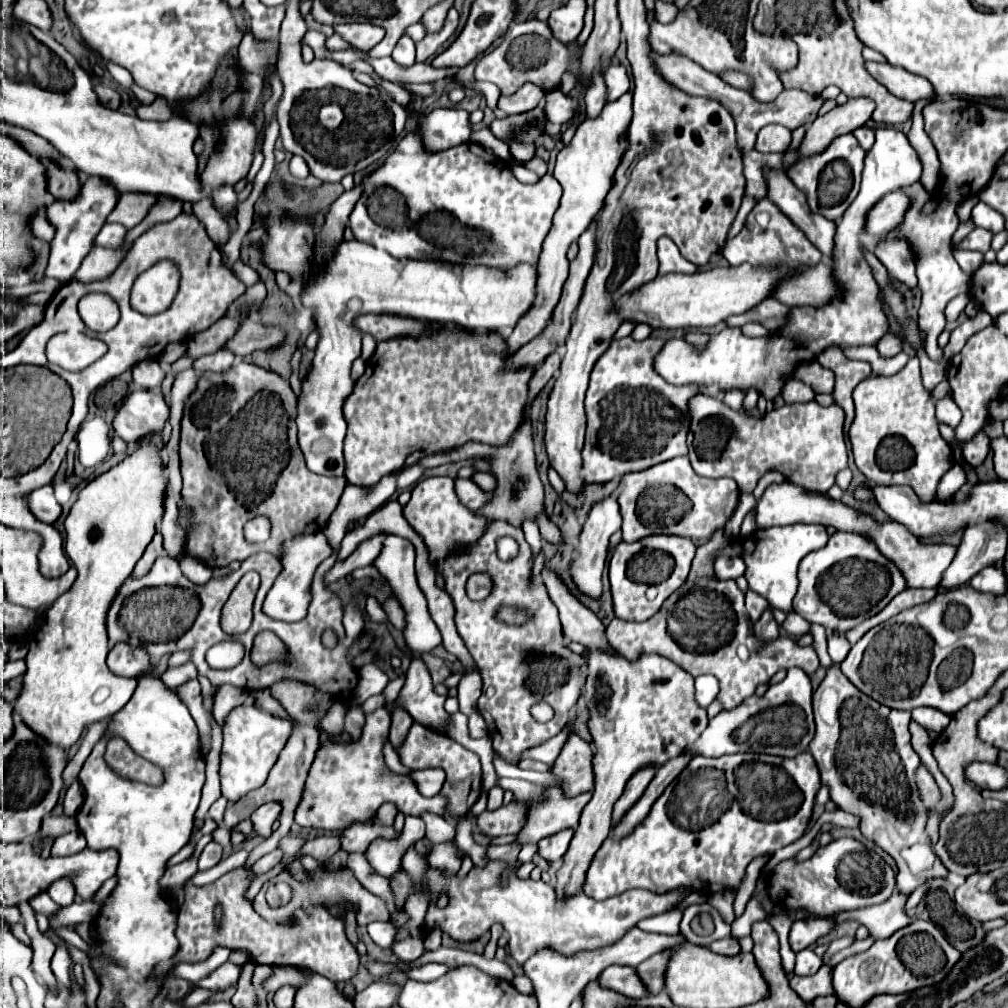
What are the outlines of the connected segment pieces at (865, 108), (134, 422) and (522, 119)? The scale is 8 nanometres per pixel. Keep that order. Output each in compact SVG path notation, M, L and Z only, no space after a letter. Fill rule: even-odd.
M853 97L845 105L837 105L823 117L817 117L807 129L807 135L799 147L801 159L813 153L821 153L835 137L853 133L857 127L865 125L875 111L875 101L867 97Z
M137 389L119 407L113 429L127 443L139 443L141 439L163 431L167 417L169 405L161 393Z
M539 103L539 107L535 107L531 111L495 119L489 129L497 139L501 139L505 143L509 143L509 139L521 141L525 137L525 143L537 145L539 137L545 133L545 129L543 129L545 121L547 121L547 117L543 111L543 103Z

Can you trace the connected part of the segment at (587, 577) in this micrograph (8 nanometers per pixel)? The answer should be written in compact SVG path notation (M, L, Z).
M615 495L599 501L593 505L593 509L587 515L587 521L583 525L583 531L579 535L579 545L577 545L577 557L571 561L569 565L569 573L573 583L577 585L577 589L583 595L589 595L593 599L601 597L601 575L603 575L603 567L605 567L605 559L607 559L607 551L609 551L609 537L621 529L621 513L619 513L619 505Z

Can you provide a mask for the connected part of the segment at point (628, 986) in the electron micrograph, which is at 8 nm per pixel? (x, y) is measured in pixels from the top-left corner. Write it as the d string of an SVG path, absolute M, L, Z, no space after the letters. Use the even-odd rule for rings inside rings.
M611 965L601 971L601 975L597 977L597 983L601 987L609 987L611 991L619 991L621 995L627 995L627 997L645 997L647 995L647 989L643 987L643 983L637 977L633 967Z

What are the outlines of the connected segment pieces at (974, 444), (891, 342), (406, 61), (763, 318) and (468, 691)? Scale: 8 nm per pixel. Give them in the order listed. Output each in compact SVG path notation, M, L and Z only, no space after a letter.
M979 433L969 443L963 445L963 455L965 455L965 459L967 459L969 465L979 467L985 461L989 449L991 449L991 439L985 433Z
M887 333L887 335L879 341L879 345L877 345L877 349L879 349L879 353L881 353L883 357L893 357L893 355L901 353L901 347L903 347L903 341L901 341L901 337L895 335L895 333Z
M405 35L399 39L395 51L393 51L393 59L405 67L413 65L415 63L415 53L413 53L413 41Z
M765 299L763 303L759 303L759 307L755 307L755 311L745 311L743 315L733 315L731 319L727 319L727 327L743 327L747 321L755 321L761 323L765 329L773 331L779 329L785 323L785 317L789 313L789 307L775 301L775 299Z
M477 669L465 674L459 683L459 711L463 715L471 715L477 711L475 703L482 694L482 678Z

